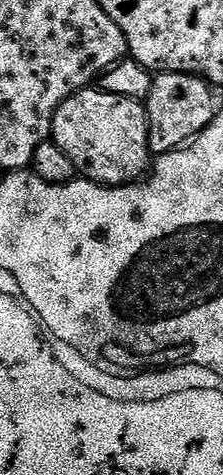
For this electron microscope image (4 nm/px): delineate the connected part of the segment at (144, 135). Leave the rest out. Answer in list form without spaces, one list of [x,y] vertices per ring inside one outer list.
[[[100,89],[75,93],[59,105],[51,139],[63,153],[67,153],[67,157],[71,157],[78,176],[103,187],[136,183],[151,167],[149,122],[144,102],[136,99],[119,97]]]

